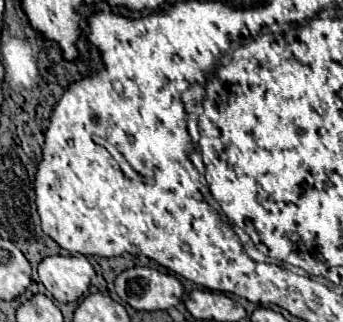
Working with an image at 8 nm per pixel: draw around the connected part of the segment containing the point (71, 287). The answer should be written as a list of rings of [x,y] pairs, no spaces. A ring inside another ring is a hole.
[[[48,256],[38,264],[38,276],[54,300],[74,302],[88,292],[96,270],[86,256]]]

